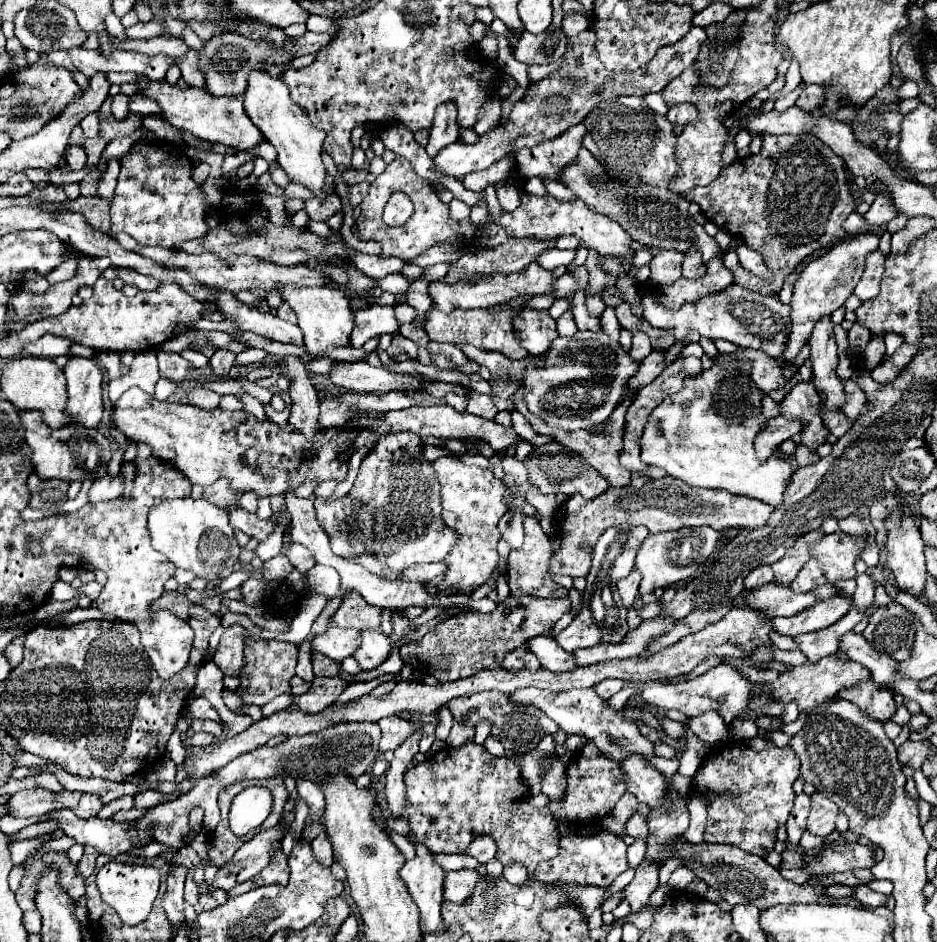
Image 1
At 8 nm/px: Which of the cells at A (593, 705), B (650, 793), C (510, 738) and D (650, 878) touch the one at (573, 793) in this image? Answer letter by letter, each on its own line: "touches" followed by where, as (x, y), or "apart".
A: touches (602, 751)
B: touches (623, 775)
C: apart
D: apart

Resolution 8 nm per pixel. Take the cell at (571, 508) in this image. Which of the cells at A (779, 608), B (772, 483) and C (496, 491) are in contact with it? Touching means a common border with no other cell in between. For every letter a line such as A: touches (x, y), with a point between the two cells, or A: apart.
A: apart
B: touches (722, 489)
C: apart

